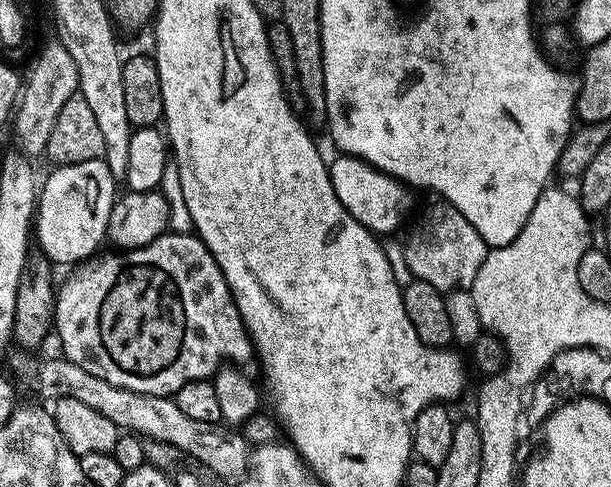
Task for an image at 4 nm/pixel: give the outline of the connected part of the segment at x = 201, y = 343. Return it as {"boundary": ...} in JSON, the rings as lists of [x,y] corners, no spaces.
{"boundary":[[[165,232],[158,235],[150,244],[139,246],[137,250],[112,253],[116,254],[108,254],[105,258],[97,257],[95,260],[88,260],[77,265],[71,271],[73,274],[61,286],[59,283],[58,289],[55,291],[54,334],[56,332],[60,337],[60,346],[64,349],[61,350],[63,357],[78,364],[78,368],[86,368],[86,372],[90,372],[90,376],[98,376],[98,380],[106,380],[118,388],[154,396],[174,396],[178,392],[178,388],[182,388],[182,384],[194,380],[211,379],[216,371],[225,365],[226,360],[230,360],[231,365],[237,368],[248,368],[251,362],[253,365],[252,337],[244,326],[242,316],[236,307],[236,301],[232,299],[232,293],[226,284],[226,276],[222,276],[222,268],[218,268],[210,248],[206,248],[206,244],[199,236],[195,233]]]}

